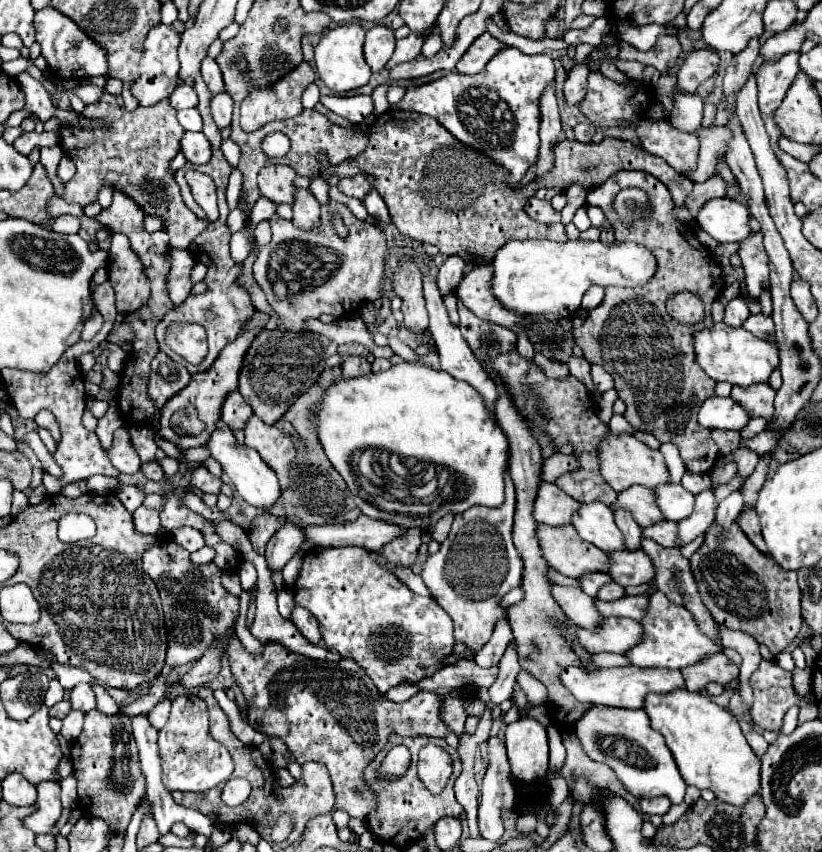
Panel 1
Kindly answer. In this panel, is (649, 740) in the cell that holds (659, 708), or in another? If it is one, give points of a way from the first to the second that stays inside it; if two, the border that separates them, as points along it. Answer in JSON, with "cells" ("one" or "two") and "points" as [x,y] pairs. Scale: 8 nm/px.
{"cells":"two","points":[[643,708],[648,714],[650,727],[664,737],[666,745],[670,748],[676,765],[680,770],[680,775],[687,786]]}

